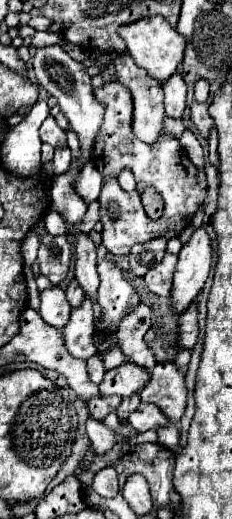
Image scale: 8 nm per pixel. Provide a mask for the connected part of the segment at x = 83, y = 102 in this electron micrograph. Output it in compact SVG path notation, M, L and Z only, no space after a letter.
M58 44L56 46L46 46L46 48L36 48L36 54L32 58L34 72L38 76L40 86L48 90L58 100L60 110L66 114L70 122L70 130L74 130L80 138L80 150L82 150L82 162L88 162L92 156L92 138L96 138L96 130L100 128L100 122L104 120L104 108L92 98L92 84L90 76L84 70L84 66L76 60L72 60Z

